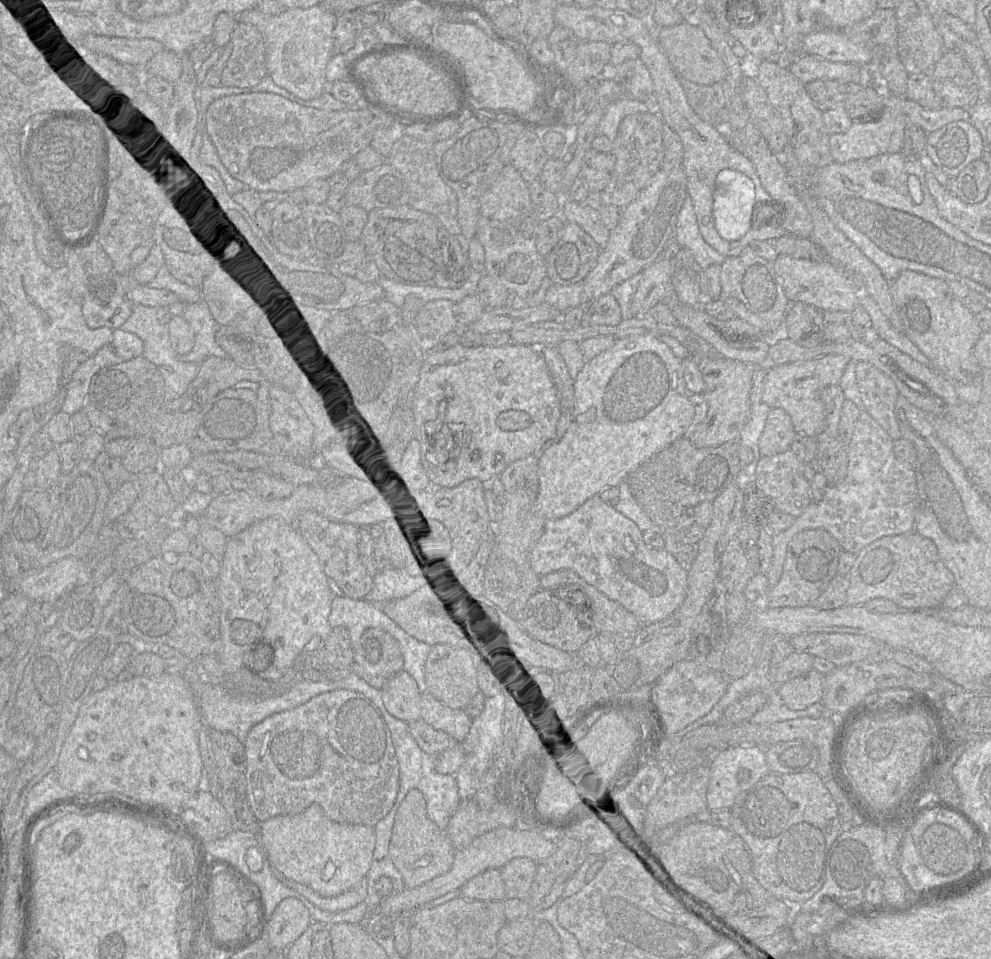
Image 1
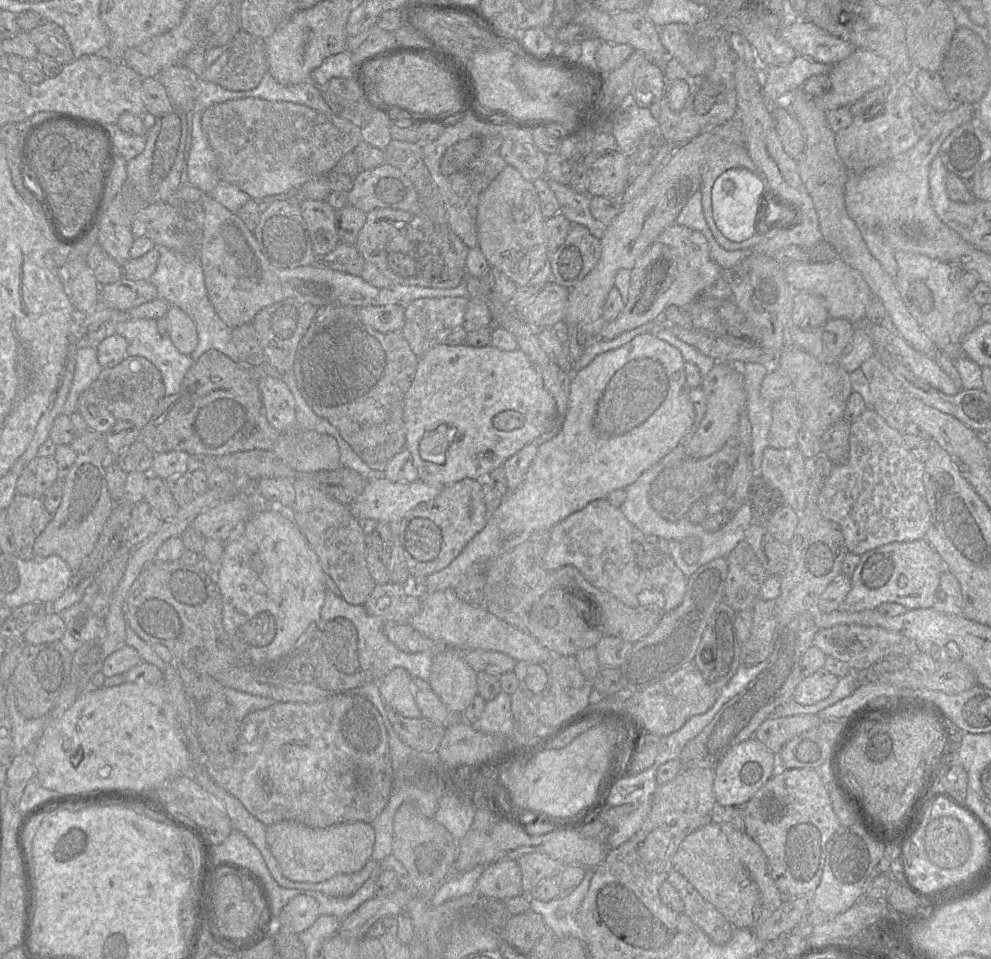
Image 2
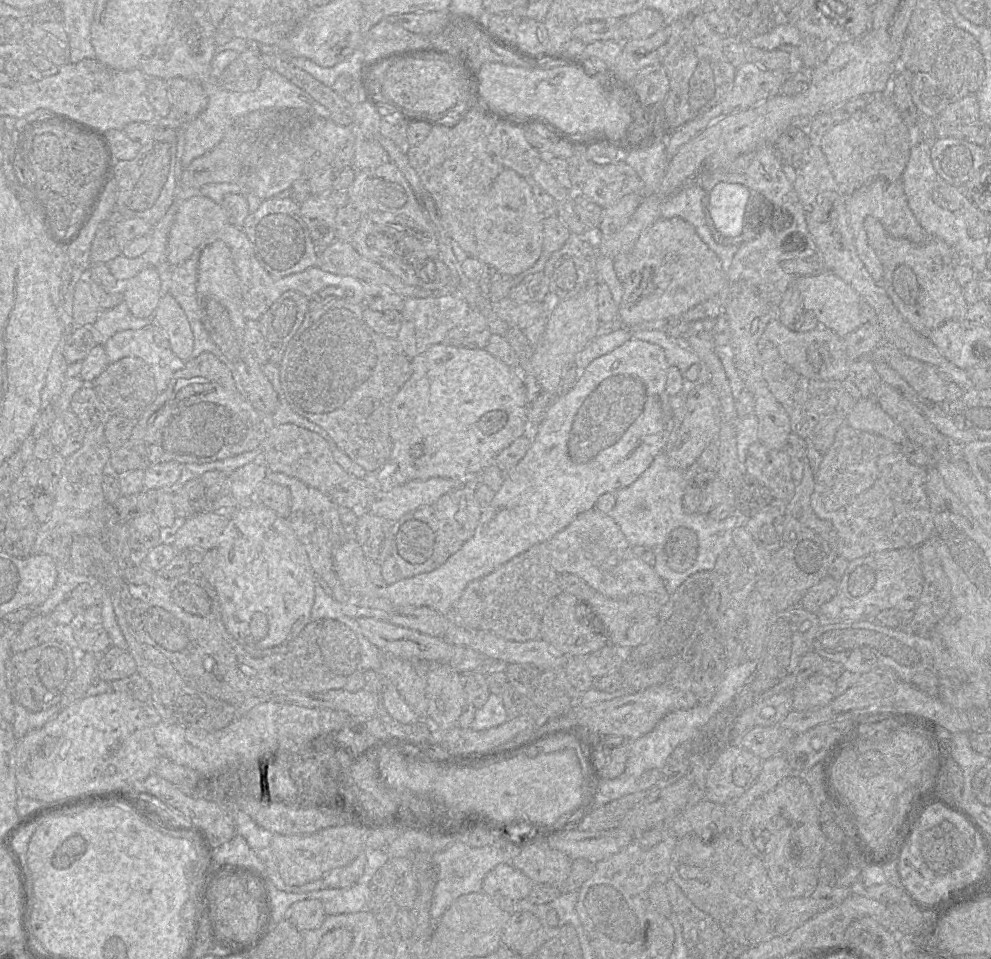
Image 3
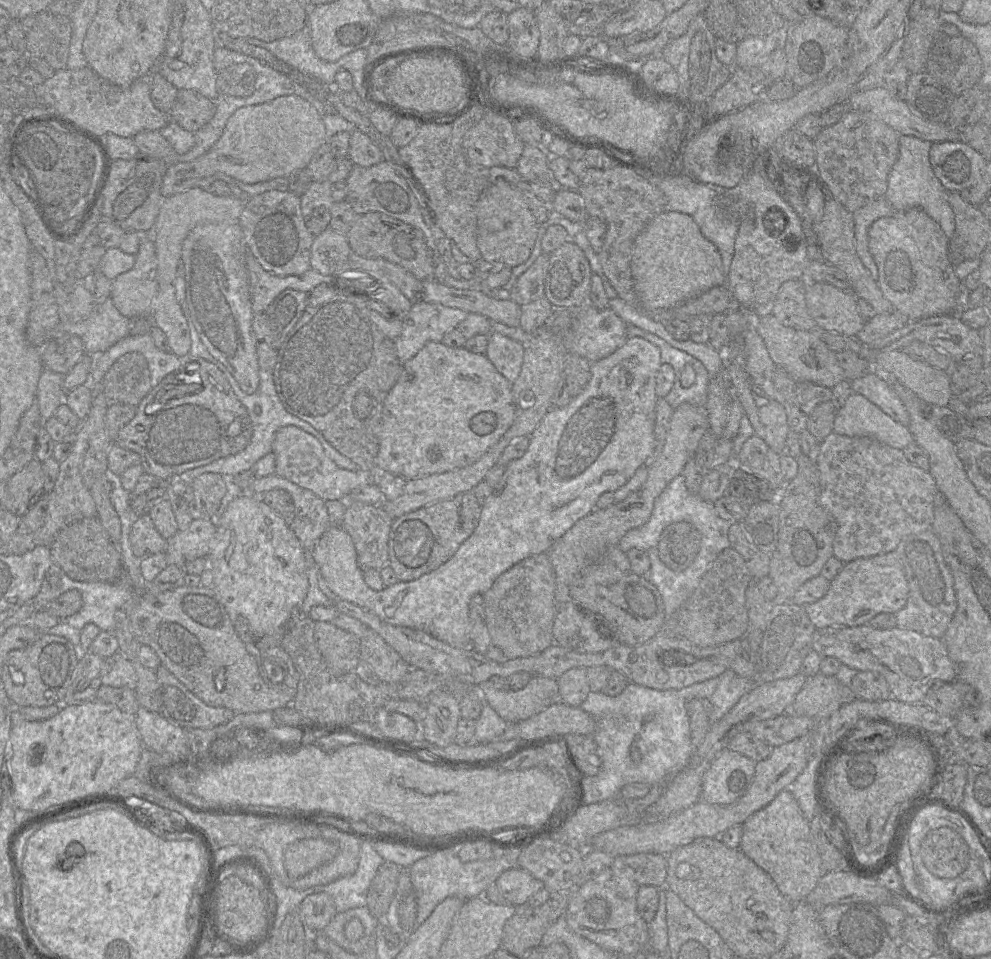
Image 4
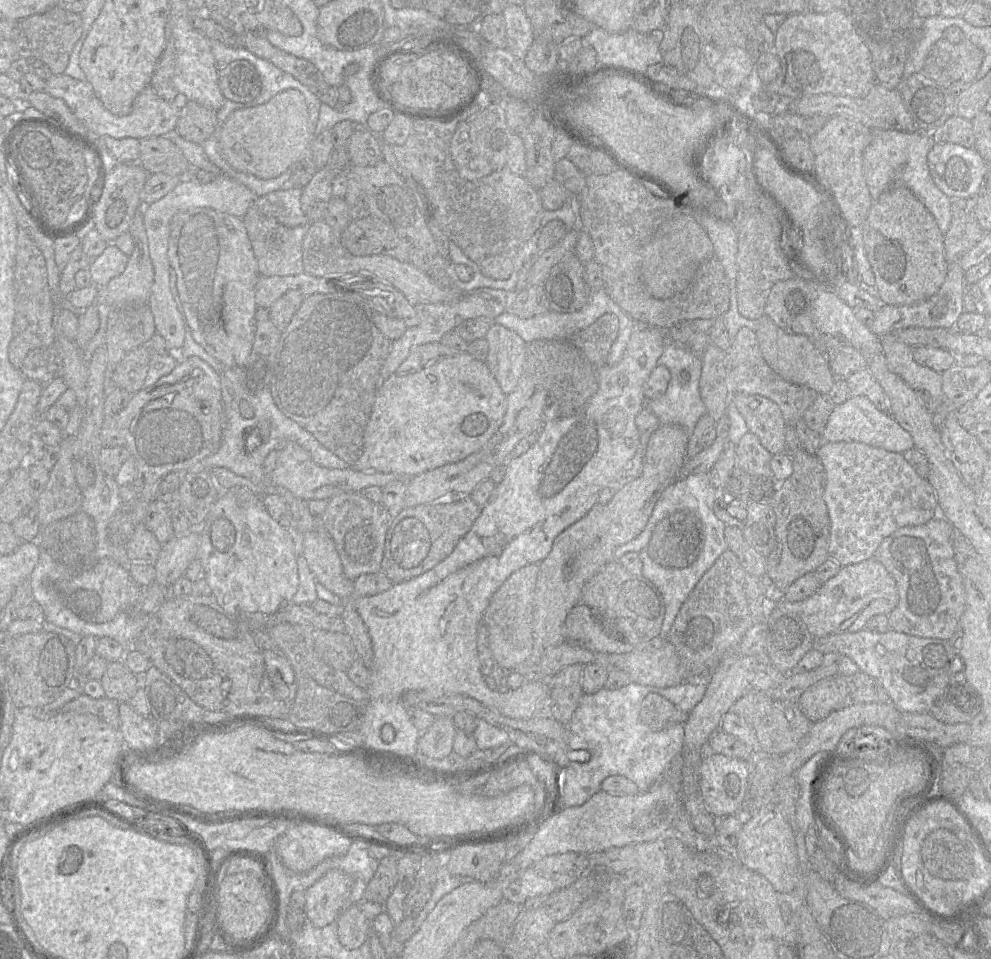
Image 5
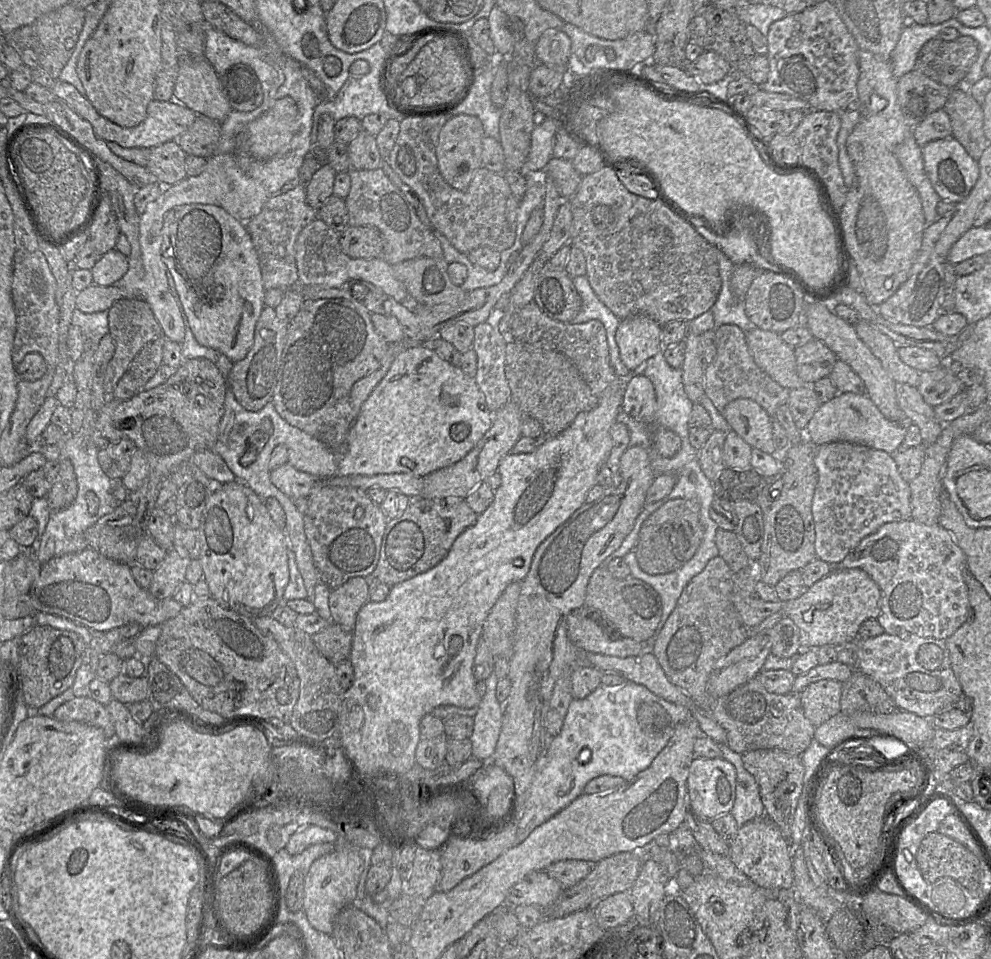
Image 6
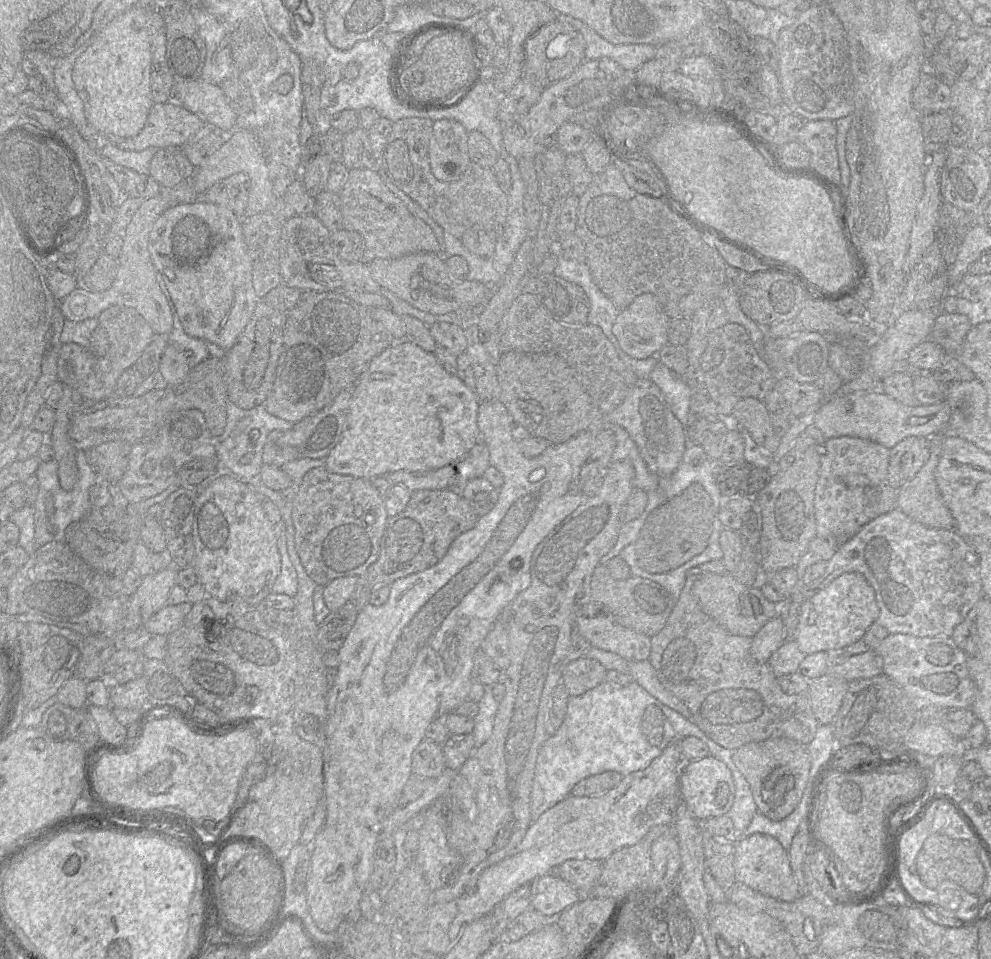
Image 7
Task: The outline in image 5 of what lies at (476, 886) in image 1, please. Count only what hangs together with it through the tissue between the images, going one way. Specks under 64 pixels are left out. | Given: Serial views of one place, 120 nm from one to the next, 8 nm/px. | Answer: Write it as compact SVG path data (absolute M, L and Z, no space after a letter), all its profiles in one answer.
M526 869L518 878L504 889L503 899L515 904L523 905L534 896L549 896L557 890L556 884L535 869Z

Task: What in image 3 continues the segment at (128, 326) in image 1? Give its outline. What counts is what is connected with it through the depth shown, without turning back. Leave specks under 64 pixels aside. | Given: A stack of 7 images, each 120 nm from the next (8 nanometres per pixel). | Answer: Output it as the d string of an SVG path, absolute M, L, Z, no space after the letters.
M153 325L115 333L104 344L109 364L124 357L141 358L150 367L158 393L169 385L175 372L185 366L169 348L158 346L153 337Z

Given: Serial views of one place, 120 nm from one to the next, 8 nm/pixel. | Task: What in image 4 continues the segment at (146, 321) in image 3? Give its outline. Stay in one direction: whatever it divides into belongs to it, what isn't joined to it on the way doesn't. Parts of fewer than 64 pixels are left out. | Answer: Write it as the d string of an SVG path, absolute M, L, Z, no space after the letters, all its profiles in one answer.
M107 298L95 306L94 311L84 321L78 323L60 323L59 332L73 334L81 338L88 355L103 353L130 331L132 319L124 317Z

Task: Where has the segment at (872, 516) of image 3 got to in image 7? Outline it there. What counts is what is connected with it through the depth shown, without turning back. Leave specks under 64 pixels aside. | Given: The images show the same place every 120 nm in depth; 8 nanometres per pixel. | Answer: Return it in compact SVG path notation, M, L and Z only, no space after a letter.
M841 436L825 441L814 496L817 537L833 537L843 544L859 532L863 526L856 519L868 504L865 488L885 485L889 459L890 449L868 439Z

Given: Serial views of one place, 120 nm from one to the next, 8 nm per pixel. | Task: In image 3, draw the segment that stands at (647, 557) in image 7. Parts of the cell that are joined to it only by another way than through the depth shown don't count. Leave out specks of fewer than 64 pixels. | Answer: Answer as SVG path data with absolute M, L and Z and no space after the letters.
M687 527L674 529L664 545L667 564L675 572L690 568L697 558L698 538Z

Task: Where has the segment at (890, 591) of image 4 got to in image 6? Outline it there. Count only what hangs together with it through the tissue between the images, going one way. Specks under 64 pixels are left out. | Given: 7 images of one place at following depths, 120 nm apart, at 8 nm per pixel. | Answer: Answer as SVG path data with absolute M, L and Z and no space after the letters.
M860 568L834 569L807 588L798 598L790 601L775 601L778 612L790 617L800 632L803 649L817 649L824 645L849 646L858 638L861 624L868 619L877 619L881 612L881 591L873 579Z

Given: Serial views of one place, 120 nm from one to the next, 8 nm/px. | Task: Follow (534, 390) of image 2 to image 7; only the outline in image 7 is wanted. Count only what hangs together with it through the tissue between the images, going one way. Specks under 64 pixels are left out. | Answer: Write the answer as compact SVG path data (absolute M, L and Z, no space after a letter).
M406 342L375 356L354 383L349 411L339 442L325 458L330 473L371 480L396 471L428 471L455 464L480 440L476 392L449 374L434 353Z

